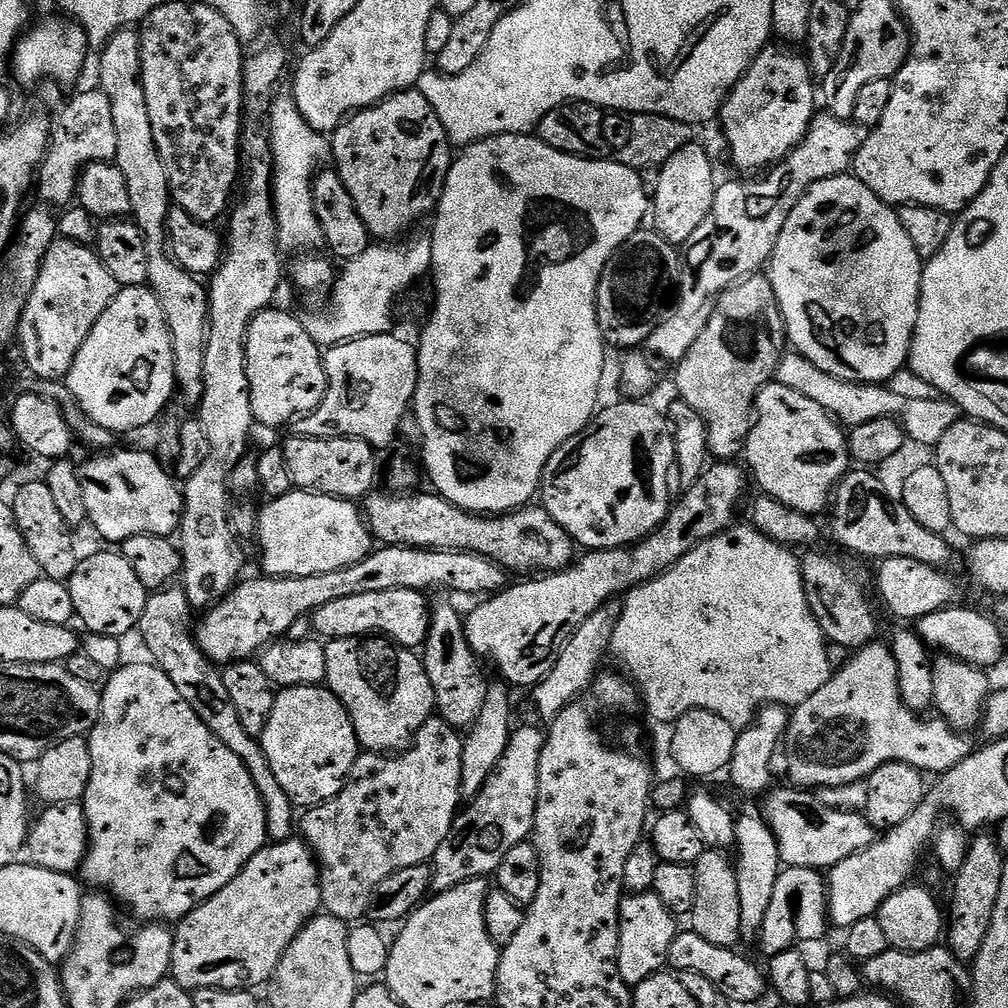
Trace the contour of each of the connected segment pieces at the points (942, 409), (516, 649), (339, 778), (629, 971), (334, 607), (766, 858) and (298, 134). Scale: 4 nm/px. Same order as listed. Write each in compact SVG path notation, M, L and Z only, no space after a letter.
M796 354L788 355L780 357L775 383L806 397L810 403L817 404L821 411L849 429L856 428L862 422L892 420L903 428L908 440L935 449L936 444L942 442L946 430L950 430L950 426L954 426L958 419L958 409L948 399L927 400L924 396L899 396L884 384L854 384L847 380L838 380L818 370L809 360Z
M716 462L711 466L705 467L705 470L695 482L690 485L687 485L684 497L677 499L675 503L671 505L668 509L668 517L664 519L663 524L652 533L651 536L645 536L643 540L629 546L626 548L605 548L603 550L588 550L583 553L570 567L562 569L560 572L553 572L551 574L541 575L539 578L528 578L525 579L525 584L516 584L513 583L511 586L505 587L503 590L489 595L488 600L485 604L480 604L472 613L467 613L466 623L464 626L464 633L468 635L468 641L472 647L473 652L476 653L477 657L489 660L494 667L500 671L499 679L503 681L505 685L511 686L513 689L516 688L525 688L525 690L531 690L540 683L542 677L546 674L550 674L550 670L554 666L556 659L560 657L561 650L566 646L566 642L574 634L574 630L578 626L582 626L582 622L586 622L586 618L590 618L590 614L594 614L594 610L598 610L602 607L603 604L607 604L610 600L615 600L617 598L623 597L625 594L632 591L633 588L637 588L640 584L645 584L650 582L655 578L655 576L662 575L666 570L671 568L678 563L678 561L683 558L686 554L690 554L690 550L694 550L698 545L704 540L709 540L714 538L718 534L728 531L729 528L733 527L734 521L732 520L736 516L736 507L740 504L740 499L744 496L744 476L746 480L746 472L743 467L735 468L737 465L732 462Z
M326 686L277 691L270 722L258 738L278 785L297 809L324 804L344 788L358 755L356 731L342 702Z
M633 892L625 895L620 902L620 933L618 934L618 974L622 974L622 982L629 986L635 986L646 982L646 978L661 975L665 971L668 955L670 954L670 942L674 942L678 931L677 917L665 906L655 892Z
M382 590L374 594L353 594L351 598L338 598L334 602L326 602L317 612L311 613L310 619L317 637L325 641L354 638L355 636L371 636L379 634L400 645L401 648L419 649L428 636L428 627L432 624L430 600L424 592L414 590Z
M756 814L756 816L744 816L742 818L739 817L735 821L736 826L736 841L734 843L734 851L736 850L737 856L734 856L734 865L736 868L736 877L738 878L738 902L742 902L742 926L740 927L740 935L741 937L748 938L748 936L755 937L760 930L760 924L764 920L764 915L766 914L767 907L770 906L770 898L774 894L774 882L778 882L778 878L780 877L780 873L782 871L782 865L780 863L780 851L778 850L778 842L774 838L772 834L772 829L768 827L767 824L764 823L763 815Z
M277 95L267 109L266 131L272 142L272 198L276 206L276 238L285 253L304 254L321 247L324 235L314 210L312 179L321 167L320 159L326 156L330 144L302 118L291 95Z

